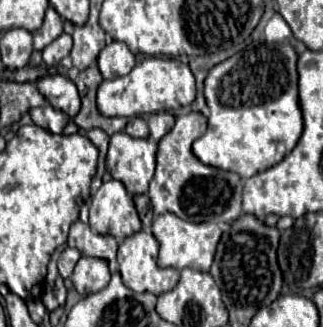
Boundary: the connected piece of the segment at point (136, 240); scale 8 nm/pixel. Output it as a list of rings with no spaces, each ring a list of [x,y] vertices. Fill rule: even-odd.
[[[139,231],[127,237],[117,251],[119,271],[123,283],[133,291],[149,291],[153,295],[161,295],[171,291],[179,281],[177,269],[161,269],[157,265],[159,243],[153,233]]]

